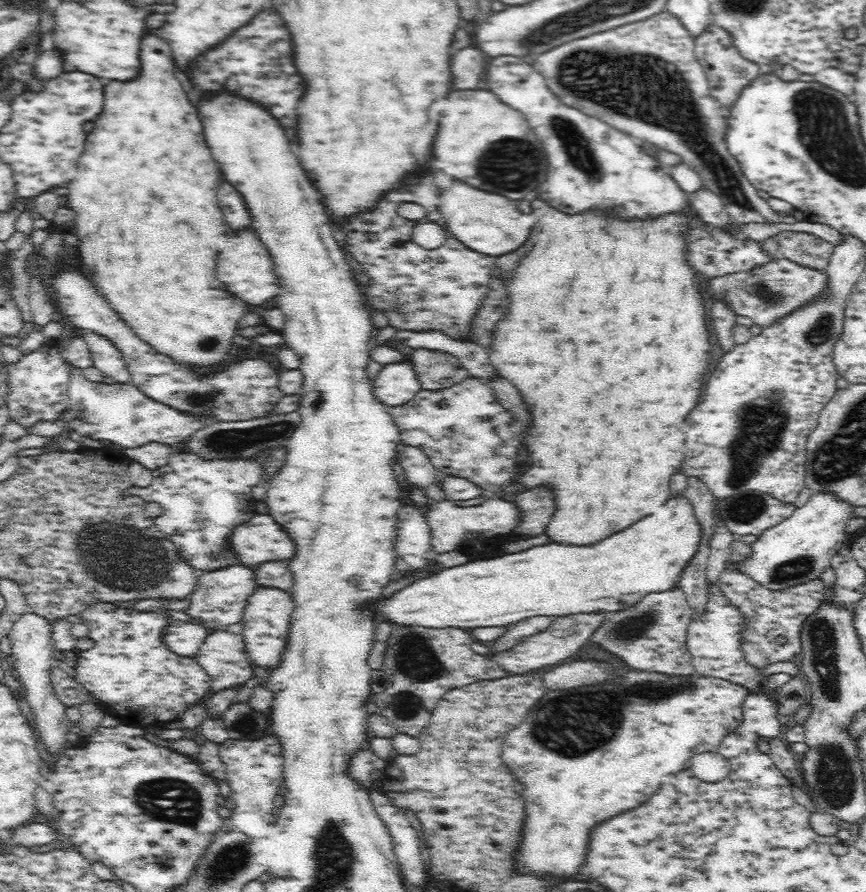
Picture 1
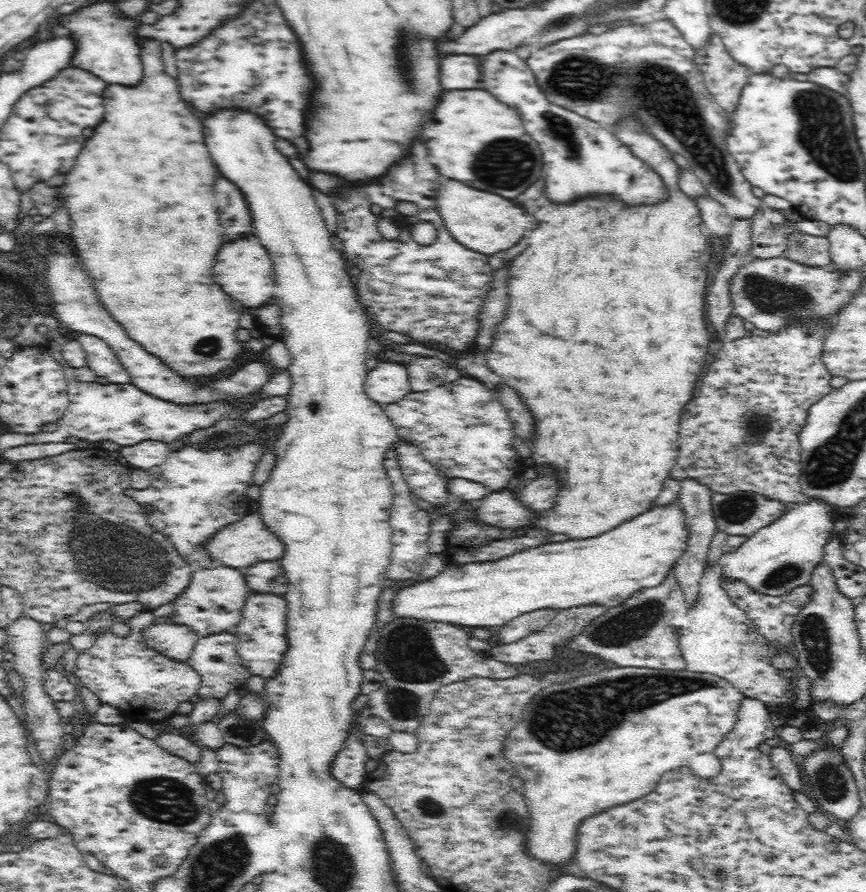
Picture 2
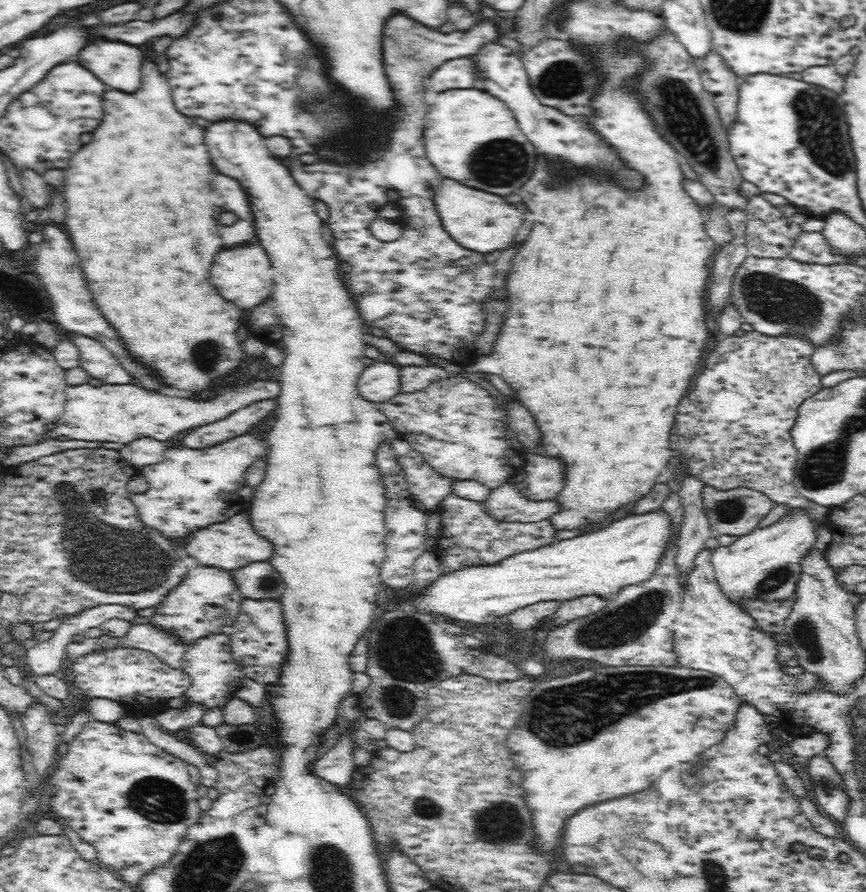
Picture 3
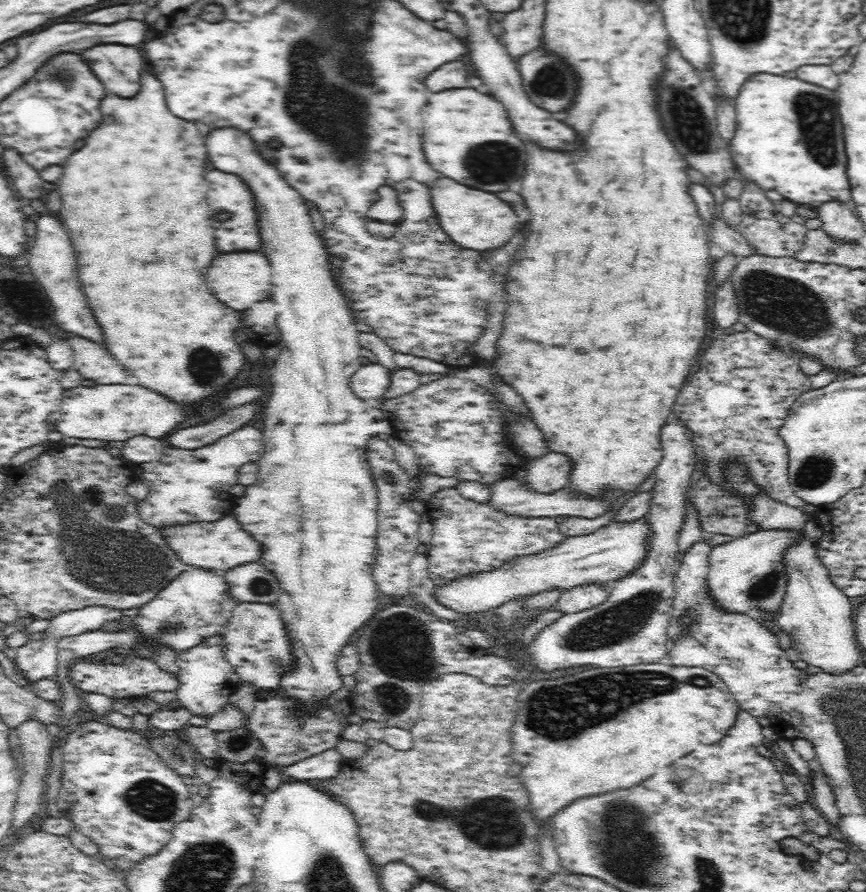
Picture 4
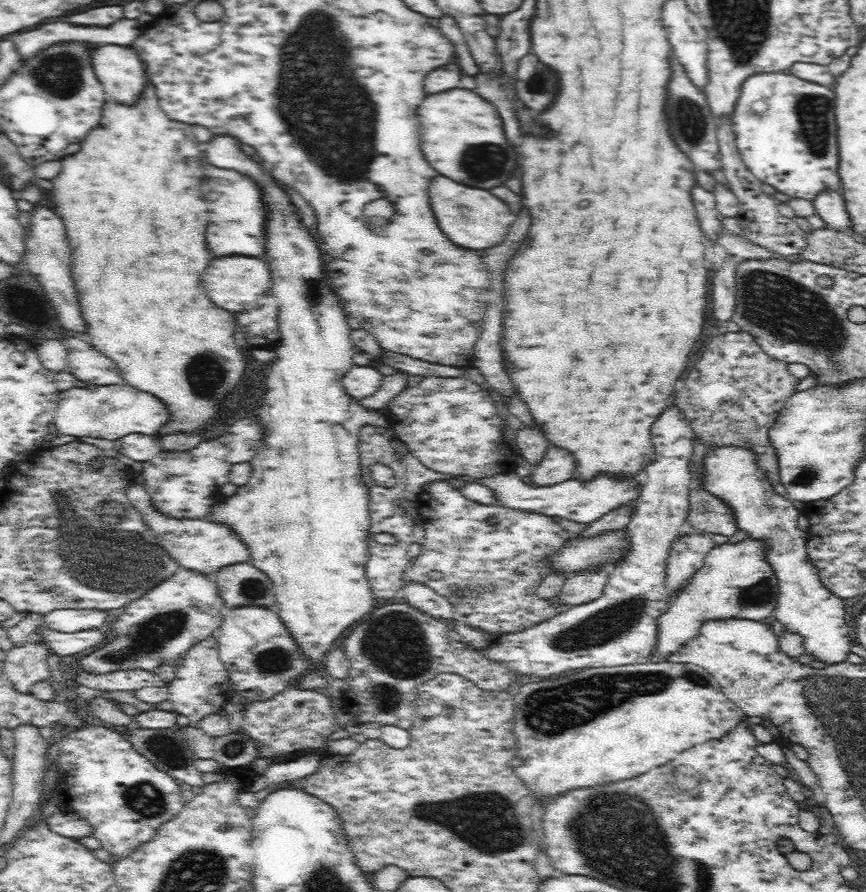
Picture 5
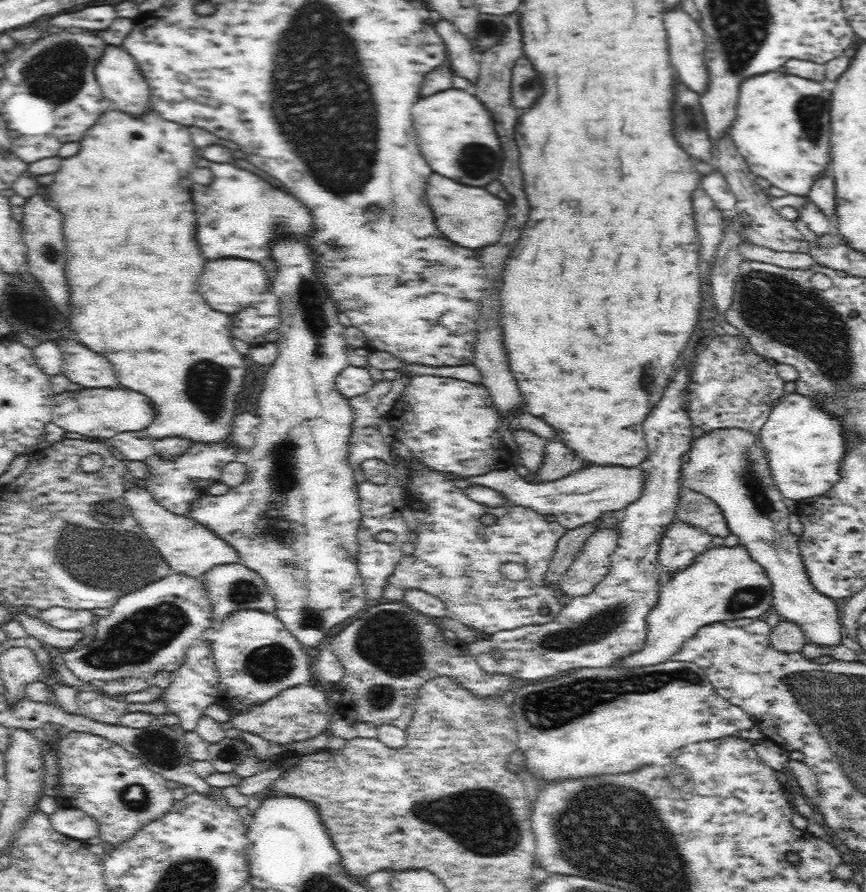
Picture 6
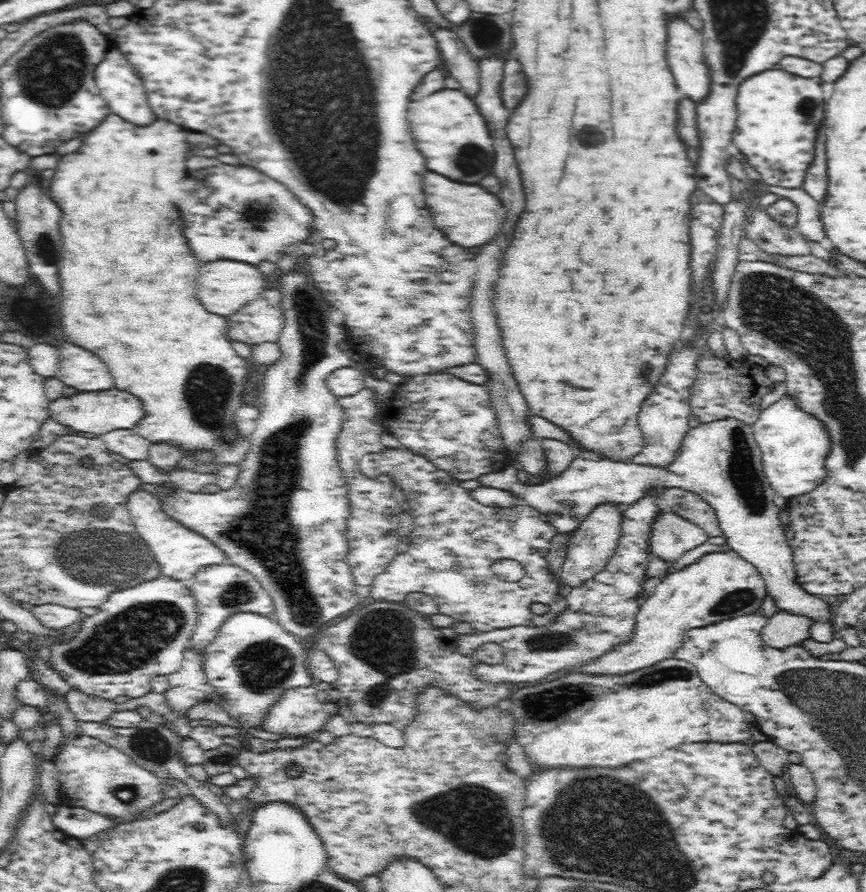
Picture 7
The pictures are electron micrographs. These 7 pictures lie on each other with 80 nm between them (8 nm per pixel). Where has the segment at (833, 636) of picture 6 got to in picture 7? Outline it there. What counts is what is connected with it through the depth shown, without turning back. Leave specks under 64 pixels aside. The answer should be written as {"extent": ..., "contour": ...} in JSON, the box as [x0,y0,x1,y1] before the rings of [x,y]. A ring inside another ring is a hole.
{"extent":[476,418,834,642],"contour":[[[720,418],[702,422],[698,426],[688,427],[680,441],[676,456],[672,462],[665,465],[648,465],[615,461],[608,458],[575,458],[558,476],[554,476],[540,485],[523,484],[516,478],[517,471],[512,468],[484,474],[476,478],[483,486],[500,490],[514,491],[518,497],[525,500],[525,504],[538,509],[542,514],[548,514],[548,522],[555,528],[557,534],[567,534],[578,526],[587,512],[600,503],[618,503],[624,507],[642,500],[648,492],[660,492],[666,488],[680,488],[700,496],[712,508],[713,515],[721,530],[721,536],[726,538],[729,551],[735,552],[742,560],[749,562],[762,577],[767,594],[774,598],[775,605],[780,609],[792,613],[804,613],[814,617],[814,624],[810,626],[810,637],[816,642],[830,642],[834,639],[834,630],[829,624],[829,614],[833,605],[828,605],[817,595],[804,592],[793,581],[793,562],[791,548],[787,545],[785,531],[781,530],[779,515],[782,506],[775,492],[769,488],[768,480],[761,471],[761,450],[757,447],[751,426],[736,418]]]}

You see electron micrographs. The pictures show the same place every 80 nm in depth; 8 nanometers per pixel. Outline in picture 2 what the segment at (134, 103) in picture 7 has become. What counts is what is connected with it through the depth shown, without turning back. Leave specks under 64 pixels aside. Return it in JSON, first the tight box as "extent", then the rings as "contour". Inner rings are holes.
{"extent":[66,4,142,88],"contour":[[[96,4],[94,8],[102,10],[80,10],[72,14],[66,20],[66,28],[76,36],[78,40],[78,52],[72,60],[72,64],[80,64],[80,68],[88,68],[92,74],[102,78],[104,82],[120,84],[134,88],[142,80],[142,64],[140,64],[140,46],[128,36],[128,32],[134,28],[134,24],[126,18],[114,16],[114,8],[110,4]]]}

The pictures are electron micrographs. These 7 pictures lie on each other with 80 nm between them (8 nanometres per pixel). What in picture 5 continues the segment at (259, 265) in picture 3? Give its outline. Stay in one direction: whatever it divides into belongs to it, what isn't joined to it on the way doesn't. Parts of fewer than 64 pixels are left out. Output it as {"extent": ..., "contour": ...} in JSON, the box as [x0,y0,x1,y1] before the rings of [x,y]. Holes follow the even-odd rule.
{"extent":[200,256,270,312],"contour":[[[228,256],[228,258],[216,258],[208,264],[204,270],[204,276],[200,278],[206,296],[210,298],[212,304],[216,304],[222,310],[228,312],[245,311],[250,304],[270,290],[270,270],[264,260],[258,258],[246,258],[246,256]]]}

